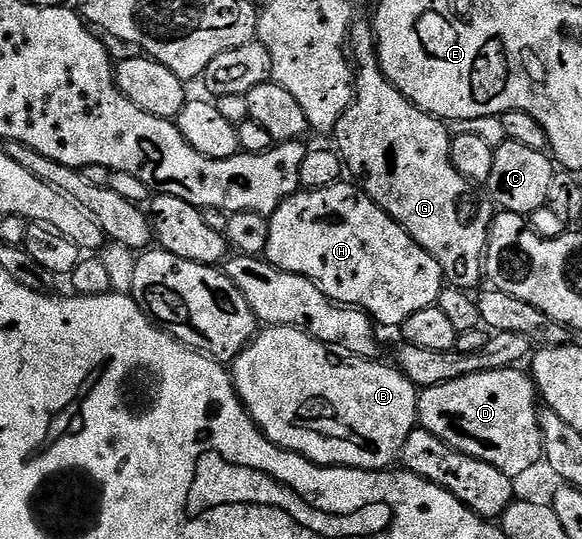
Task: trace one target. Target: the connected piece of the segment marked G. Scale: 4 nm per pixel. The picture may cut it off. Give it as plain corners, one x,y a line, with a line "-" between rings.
362,19
355,20
354,24
350,26
350,39
348,42
349,52
352,54
353,64
356,66
354,75
354,102
345,109
342,113
341,119
336,123
332,132
337,152
340,154
345,168
350,169
359,177
362,192
368,194
372,200
378,204
388,216
401,225
406,230
408,236
413,239
417,245
424,247
424,251
428,251
428,255
432,255
432,259
436,259
436,263
440,263
442,268
442,276
455,289
465,289
467,291
473,290
473,285
483,280
484,277
484,258
486,256
486,240
490,234
490,225
494,221
494,214
496,206
485,192
482,193
477,184
469,181
464,175
460,175
460,171
456,171
456,167
450,158
450,142
452,140
451,130
448,128
447,122
436,118
431,113
425,113
420,107
416,107
406,96
398,90
398,88
386,78
382,73
382,68
378,65
378,54
376,52
376,42
374,39
374,26
369,20
362,21

